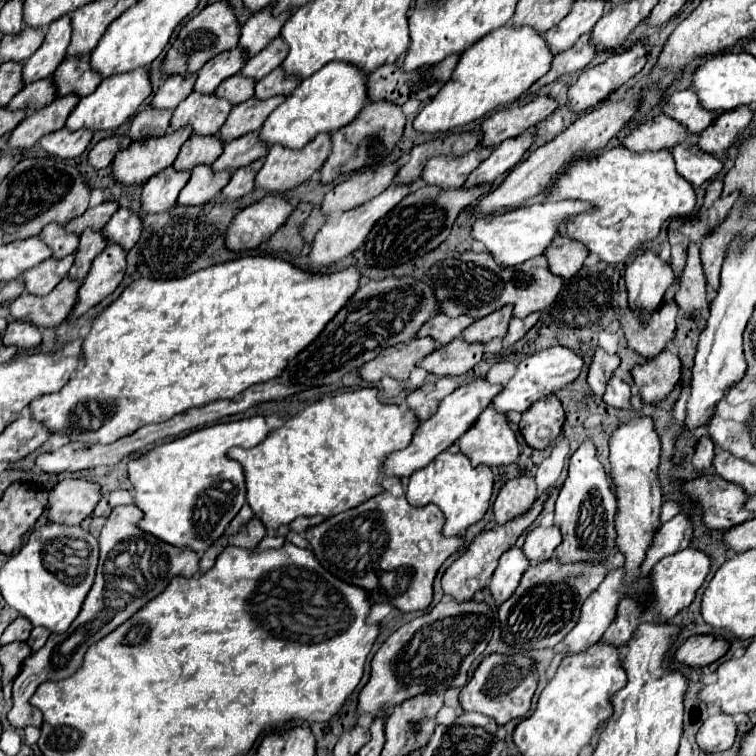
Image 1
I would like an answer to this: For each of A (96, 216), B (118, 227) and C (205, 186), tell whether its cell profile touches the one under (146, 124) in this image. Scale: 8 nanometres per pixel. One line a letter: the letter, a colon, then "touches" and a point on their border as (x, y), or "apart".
A: apart
B: apart
C: apart

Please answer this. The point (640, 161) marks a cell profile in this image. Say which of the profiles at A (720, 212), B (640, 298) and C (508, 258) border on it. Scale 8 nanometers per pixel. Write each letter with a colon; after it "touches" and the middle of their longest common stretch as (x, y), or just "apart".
A: touches (683, 217)
B: touches (633, 255)
C: touches (576, 214)

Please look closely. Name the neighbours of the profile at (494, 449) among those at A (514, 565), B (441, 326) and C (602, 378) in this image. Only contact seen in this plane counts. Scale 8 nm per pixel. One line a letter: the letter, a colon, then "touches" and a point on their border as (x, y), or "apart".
A: apart
B: apart
C: apart

